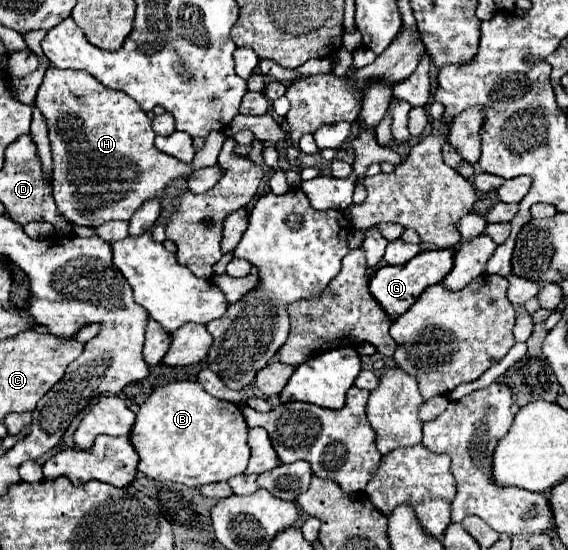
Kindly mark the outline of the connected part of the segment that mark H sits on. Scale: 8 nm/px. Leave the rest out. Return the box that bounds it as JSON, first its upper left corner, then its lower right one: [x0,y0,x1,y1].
[34,67,226,227]

